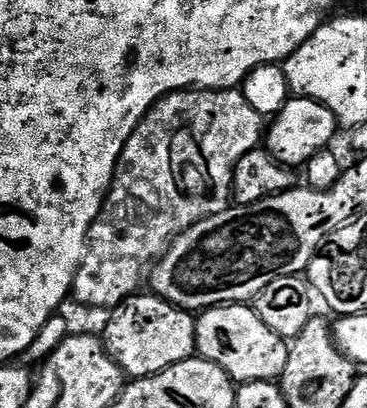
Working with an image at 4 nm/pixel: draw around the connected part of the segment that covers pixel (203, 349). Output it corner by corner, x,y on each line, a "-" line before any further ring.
247,303
238,305
214,305
195,317
195,348
198,356
209,363
217,363
232,381
278,382
285,371
285,359
289,359
289,345
284,337
265,327
265,319
257,315

